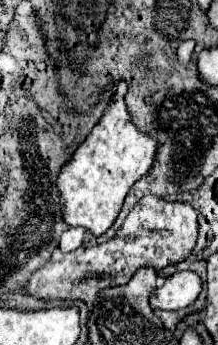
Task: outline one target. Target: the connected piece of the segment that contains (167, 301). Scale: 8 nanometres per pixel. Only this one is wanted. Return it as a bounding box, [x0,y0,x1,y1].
[150,272,202,310]

